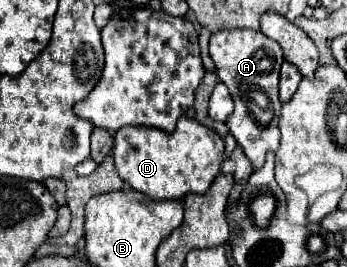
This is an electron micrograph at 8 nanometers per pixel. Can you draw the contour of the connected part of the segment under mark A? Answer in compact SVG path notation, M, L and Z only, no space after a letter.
M219 29L209 39L209 55L215 61L217 77L231 91L235 111L225 121L243 153L259 171L269 151L279 149L279 69L283 63L283 51L277 41L265 37L255 29Z

